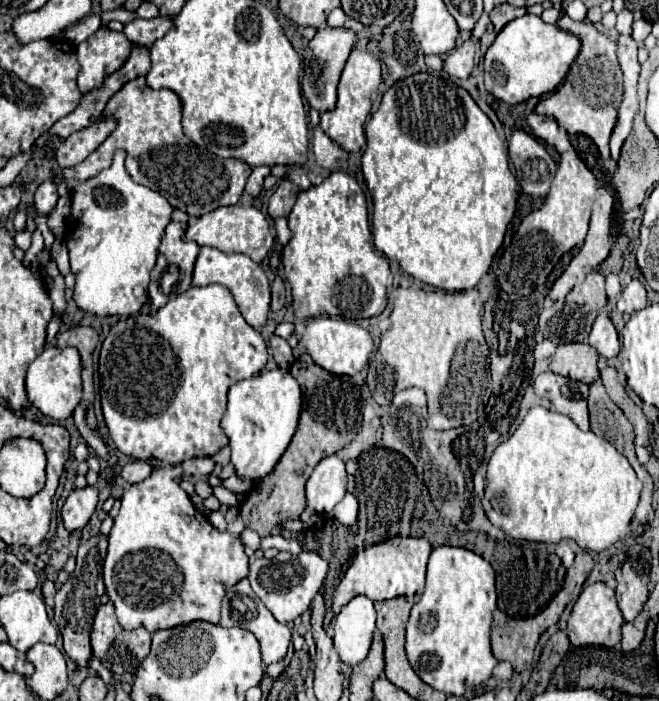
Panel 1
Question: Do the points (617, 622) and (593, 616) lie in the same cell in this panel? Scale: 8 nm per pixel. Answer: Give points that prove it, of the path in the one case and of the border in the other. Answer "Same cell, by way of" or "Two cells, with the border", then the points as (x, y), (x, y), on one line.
Same cell, by way of (607, 619)

